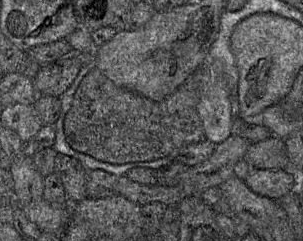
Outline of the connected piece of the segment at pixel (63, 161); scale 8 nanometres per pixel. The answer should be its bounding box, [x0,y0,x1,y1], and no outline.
[54,153,87,203]

